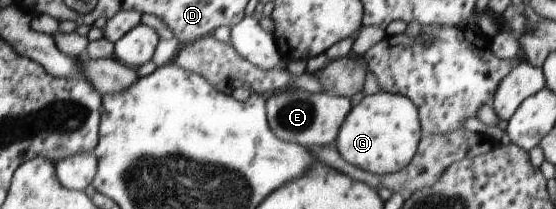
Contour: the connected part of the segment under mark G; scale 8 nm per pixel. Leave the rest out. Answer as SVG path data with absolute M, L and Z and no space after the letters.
M379 91L364 96L357 105L350 108L335 137L335 150L345 162L371 175L394 174L403 170L411 162L417 151L418 137L420 137L420 127L418 127L418 115L414 104L406 96Z

